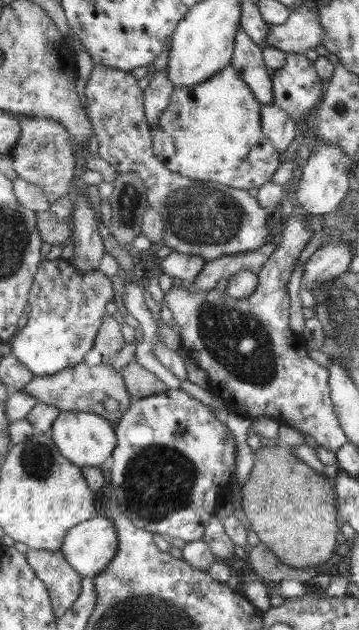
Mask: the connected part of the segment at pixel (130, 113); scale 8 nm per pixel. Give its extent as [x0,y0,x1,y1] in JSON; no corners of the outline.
[83,64,271,262]

